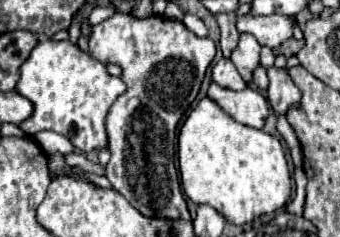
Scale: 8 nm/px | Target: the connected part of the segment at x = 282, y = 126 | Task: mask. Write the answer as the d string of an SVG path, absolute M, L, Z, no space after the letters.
M280 115L277 117L277 130L289 147L294 166L302 167L302 149L297 139L297 136L285 115Z

